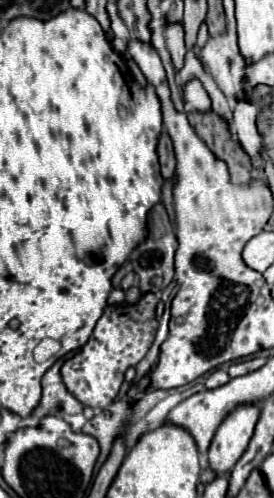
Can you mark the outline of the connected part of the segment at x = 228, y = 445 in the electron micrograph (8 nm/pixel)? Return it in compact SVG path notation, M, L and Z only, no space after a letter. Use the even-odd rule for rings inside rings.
M240 405L220 423L208 449L208 465L216 475L230 473L242 457L252 439L258 415L256 405Z

